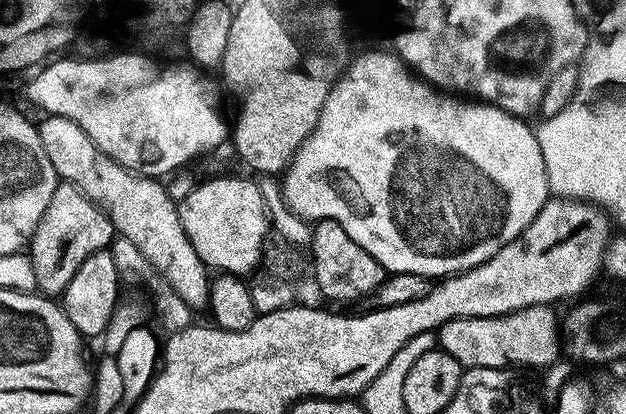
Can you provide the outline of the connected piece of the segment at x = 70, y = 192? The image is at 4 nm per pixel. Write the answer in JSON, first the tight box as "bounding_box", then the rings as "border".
{"bounding_box":[31,183,115,297],"border":[[[58,183],[55,198],[47,206],[47,214],[33,236],[31,259],[35,266],[38,289],[46,297],[64,297],[67,286],[71,286],[75,274],[91,254],[112,249],[115,243],[115,229],[109,214],[93,204],[73,184]]]}

